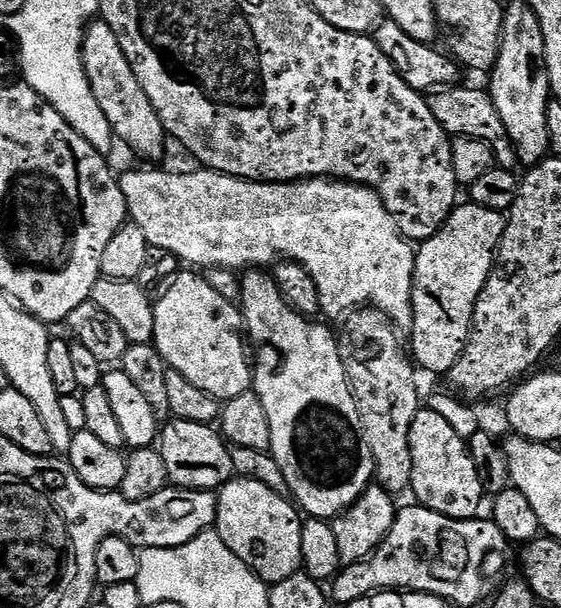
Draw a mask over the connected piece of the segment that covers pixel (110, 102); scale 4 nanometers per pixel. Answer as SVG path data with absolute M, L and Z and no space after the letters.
M101 17L90 20L83 34L83 64L93 97L97 97L97 105L101 105L101 113L109 120L116 140L132 147L143 159L161 158L163 146L169 143L167 131L161 125L161 117L157 117L157 109L153 109L153 101L145 97L145 89L141 89L137 73L133 73L133 65L129 65L129 57L125 57L117 33L113 33Z

